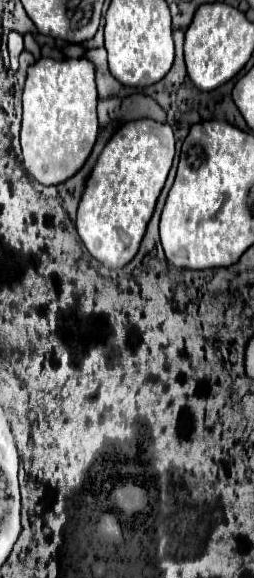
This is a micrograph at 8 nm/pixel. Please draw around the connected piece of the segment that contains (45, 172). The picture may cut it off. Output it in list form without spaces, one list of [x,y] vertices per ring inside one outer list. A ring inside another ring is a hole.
[[[39,59],[27,69],[23,89],[21,149],[25,171],[41,185],[59,185],[73,177],[93,151],[99,133],[95,69],[87,59]]]

